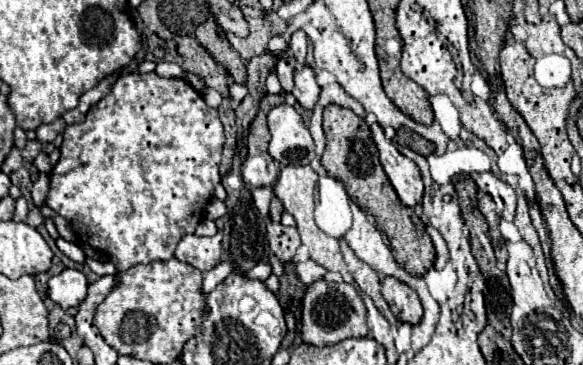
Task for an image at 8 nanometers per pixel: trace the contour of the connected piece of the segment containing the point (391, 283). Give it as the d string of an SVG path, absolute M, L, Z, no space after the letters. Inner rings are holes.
M390 276L384 278L384 282L382 282L382 296L388 302L392 314L396 316L396 320L408 322L408 324L418 324L422 320L420 298L404 282L400 282L396 278L390 278Z

